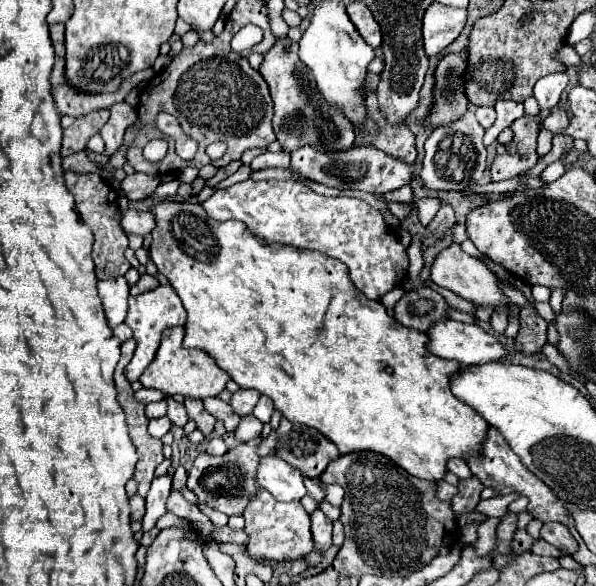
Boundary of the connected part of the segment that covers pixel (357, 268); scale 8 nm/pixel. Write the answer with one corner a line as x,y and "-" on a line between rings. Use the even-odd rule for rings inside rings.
249,178
217,190
203,202
203,208
219,222
227,218
245,222
265,244
279,242
305,250
319,250
345,262
353,284
369,300
381,300
389,290
405,280
409,270
407,246
389,232
381,212
359,198
319,196
309,186
295,180
255,182

